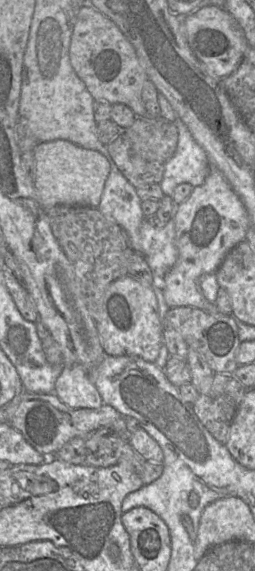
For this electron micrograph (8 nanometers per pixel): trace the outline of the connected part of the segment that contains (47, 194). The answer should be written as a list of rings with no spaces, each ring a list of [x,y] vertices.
[[[58,139],[40,142],[33,154],[33,183],[44,208],[57,205],[98,208],[110,173],[110,164],[100,152]]]

